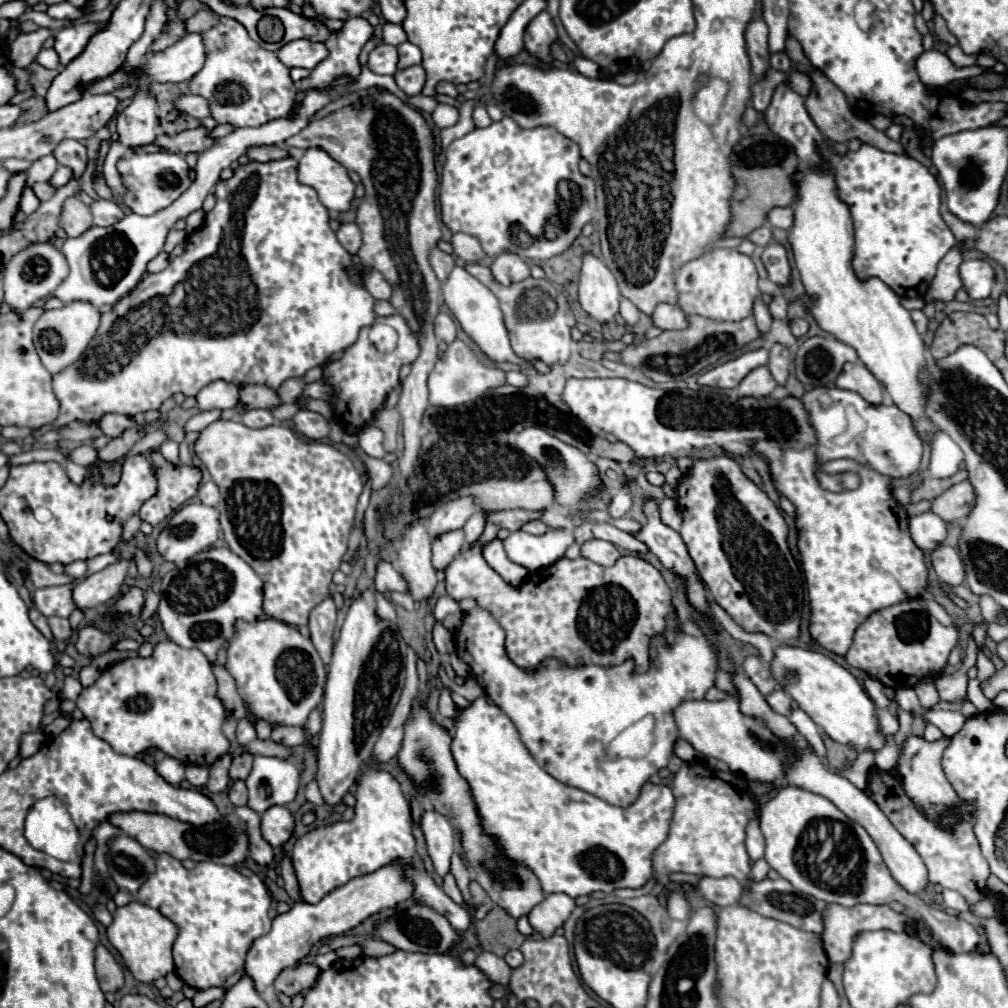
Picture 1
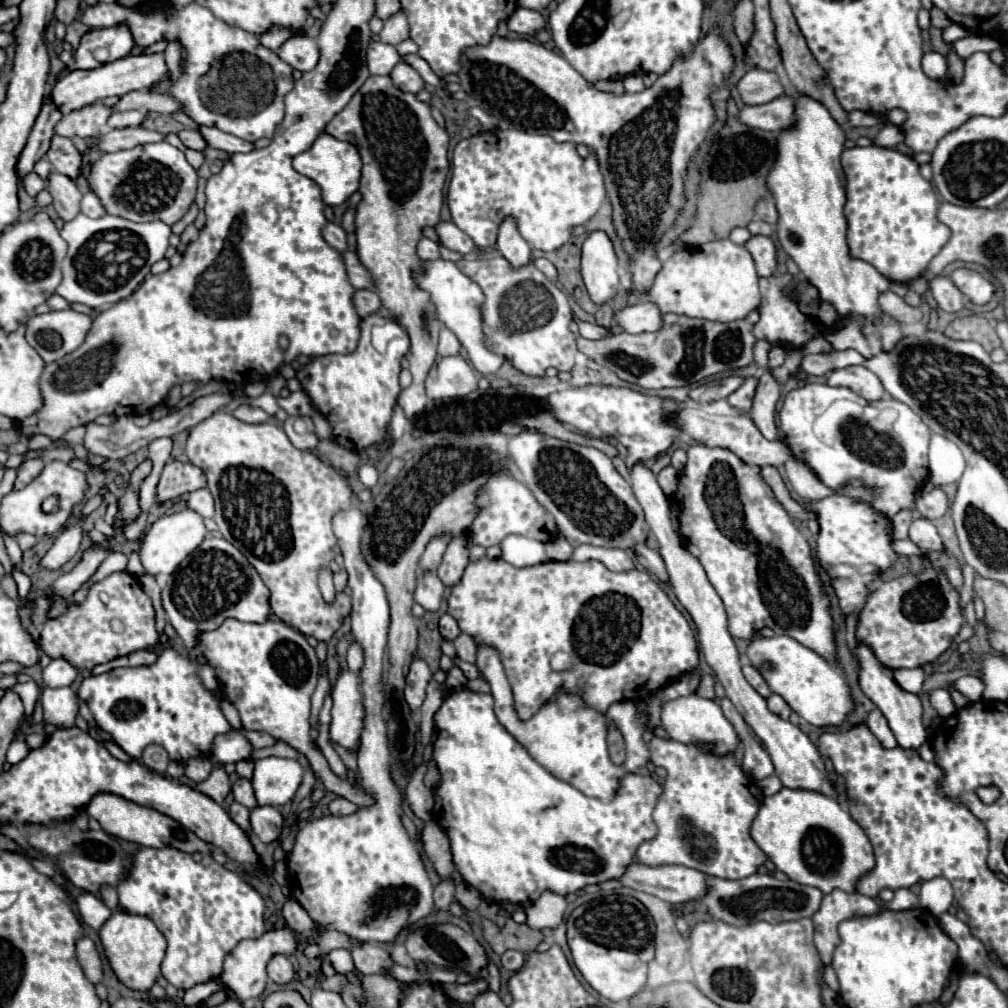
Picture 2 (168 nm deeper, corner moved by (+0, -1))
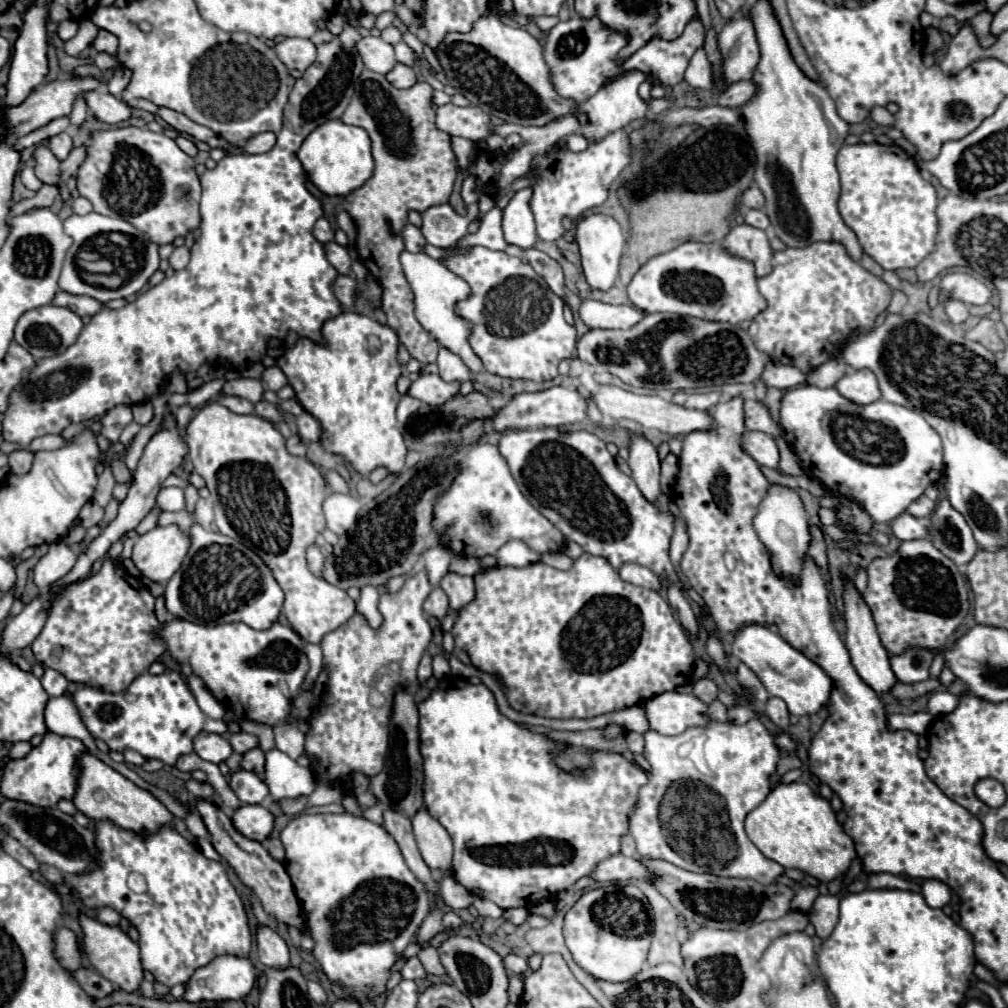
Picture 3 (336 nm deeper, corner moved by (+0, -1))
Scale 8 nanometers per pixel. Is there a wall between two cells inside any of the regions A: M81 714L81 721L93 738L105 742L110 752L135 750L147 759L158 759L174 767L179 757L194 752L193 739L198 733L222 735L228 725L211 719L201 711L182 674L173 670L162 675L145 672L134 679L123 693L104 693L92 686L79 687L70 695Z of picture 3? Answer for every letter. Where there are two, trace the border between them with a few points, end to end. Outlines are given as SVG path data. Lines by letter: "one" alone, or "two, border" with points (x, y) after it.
A: one

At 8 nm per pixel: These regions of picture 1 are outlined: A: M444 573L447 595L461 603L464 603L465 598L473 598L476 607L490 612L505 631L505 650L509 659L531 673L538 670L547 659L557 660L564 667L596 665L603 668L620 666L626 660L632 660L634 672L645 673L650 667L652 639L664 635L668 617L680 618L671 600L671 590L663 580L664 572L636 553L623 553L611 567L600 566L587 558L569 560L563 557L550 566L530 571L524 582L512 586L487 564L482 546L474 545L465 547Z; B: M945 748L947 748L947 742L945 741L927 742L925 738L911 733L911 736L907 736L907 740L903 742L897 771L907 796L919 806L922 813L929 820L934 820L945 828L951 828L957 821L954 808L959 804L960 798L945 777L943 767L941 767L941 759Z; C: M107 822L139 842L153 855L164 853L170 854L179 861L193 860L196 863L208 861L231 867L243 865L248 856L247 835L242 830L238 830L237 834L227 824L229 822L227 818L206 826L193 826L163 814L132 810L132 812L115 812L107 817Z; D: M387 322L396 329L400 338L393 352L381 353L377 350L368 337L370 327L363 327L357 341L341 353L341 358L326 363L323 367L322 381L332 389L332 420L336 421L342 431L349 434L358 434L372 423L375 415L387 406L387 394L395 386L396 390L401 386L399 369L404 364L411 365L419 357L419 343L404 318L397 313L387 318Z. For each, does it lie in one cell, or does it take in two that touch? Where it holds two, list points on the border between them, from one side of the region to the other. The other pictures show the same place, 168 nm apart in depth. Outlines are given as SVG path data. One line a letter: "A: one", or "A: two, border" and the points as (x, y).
A: one
B: one
C: one
D: one

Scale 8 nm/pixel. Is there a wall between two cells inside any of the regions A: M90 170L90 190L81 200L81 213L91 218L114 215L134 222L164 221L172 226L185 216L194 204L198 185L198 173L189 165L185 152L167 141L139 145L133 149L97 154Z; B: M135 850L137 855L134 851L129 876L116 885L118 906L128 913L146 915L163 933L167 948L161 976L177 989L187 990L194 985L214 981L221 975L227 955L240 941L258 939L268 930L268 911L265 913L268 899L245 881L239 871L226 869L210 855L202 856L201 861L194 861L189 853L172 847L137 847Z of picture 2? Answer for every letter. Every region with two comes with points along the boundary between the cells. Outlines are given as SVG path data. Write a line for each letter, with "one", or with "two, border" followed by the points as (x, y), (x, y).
A: two, border (91, 191), (100, 200), (108, 214)
B: one

